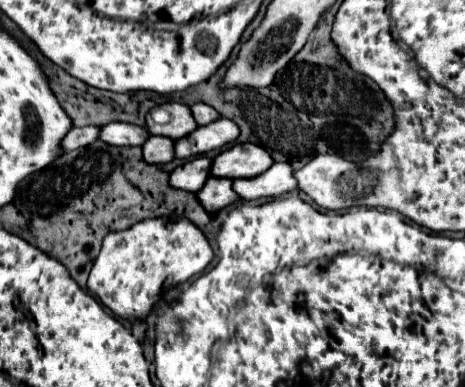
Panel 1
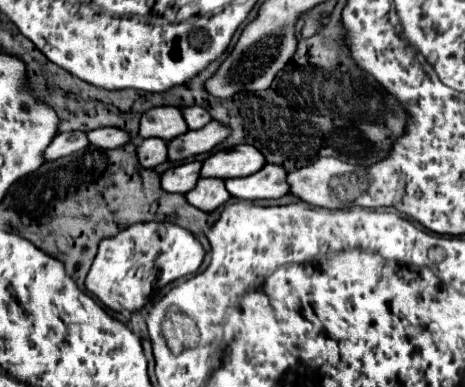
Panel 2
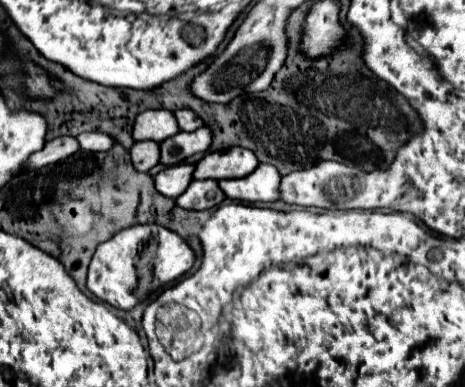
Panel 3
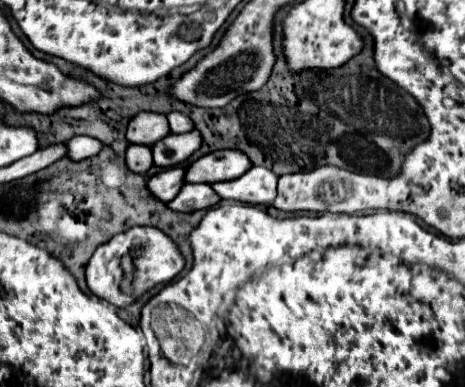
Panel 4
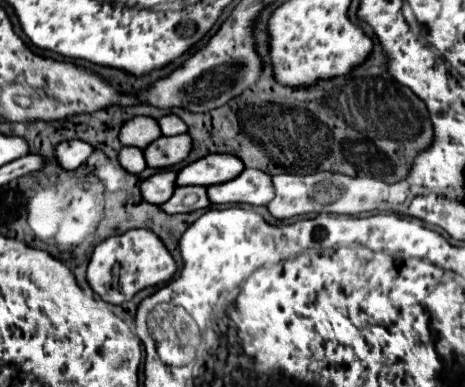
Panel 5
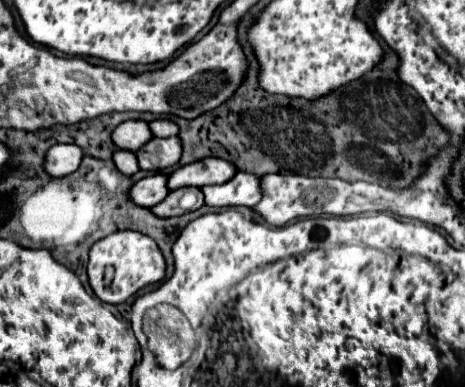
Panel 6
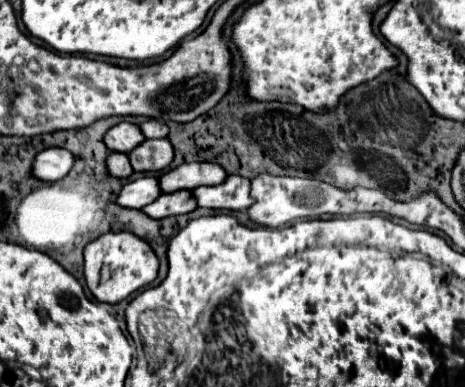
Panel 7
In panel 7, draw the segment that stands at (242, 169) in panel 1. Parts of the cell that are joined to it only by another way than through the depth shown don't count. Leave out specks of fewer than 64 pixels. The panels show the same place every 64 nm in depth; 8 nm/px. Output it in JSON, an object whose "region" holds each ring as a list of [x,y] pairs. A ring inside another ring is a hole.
{"region":[[[194,162],[182,164],[160,176],[160,188],[164,194],[176,190],[194,190],[198,186],[214,186],[222,184],[228,178],[226,170],[216,162]]]}

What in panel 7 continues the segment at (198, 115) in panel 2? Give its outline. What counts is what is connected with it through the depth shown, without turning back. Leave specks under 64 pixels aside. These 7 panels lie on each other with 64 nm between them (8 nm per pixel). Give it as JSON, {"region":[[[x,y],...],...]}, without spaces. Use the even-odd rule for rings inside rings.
{"region":[[[148,120],[148,122],[140,124],[140,128],[146,138],[168,138],[168,134],[170,134],[170,128],[160,120]]]}

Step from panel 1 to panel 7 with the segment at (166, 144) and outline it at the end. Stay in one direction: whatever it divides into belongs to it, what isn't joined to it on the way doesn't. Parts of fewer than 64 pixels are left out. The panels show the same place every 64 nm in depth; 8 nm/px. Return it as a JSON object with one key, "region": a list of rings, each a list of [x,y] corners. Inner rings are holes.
{"region":[[[110,152],[106,164],[108,164],[108,172],[116,178],[122,178],[122,180],[134,172],[128,154],[122,154],[122,152]]]}

